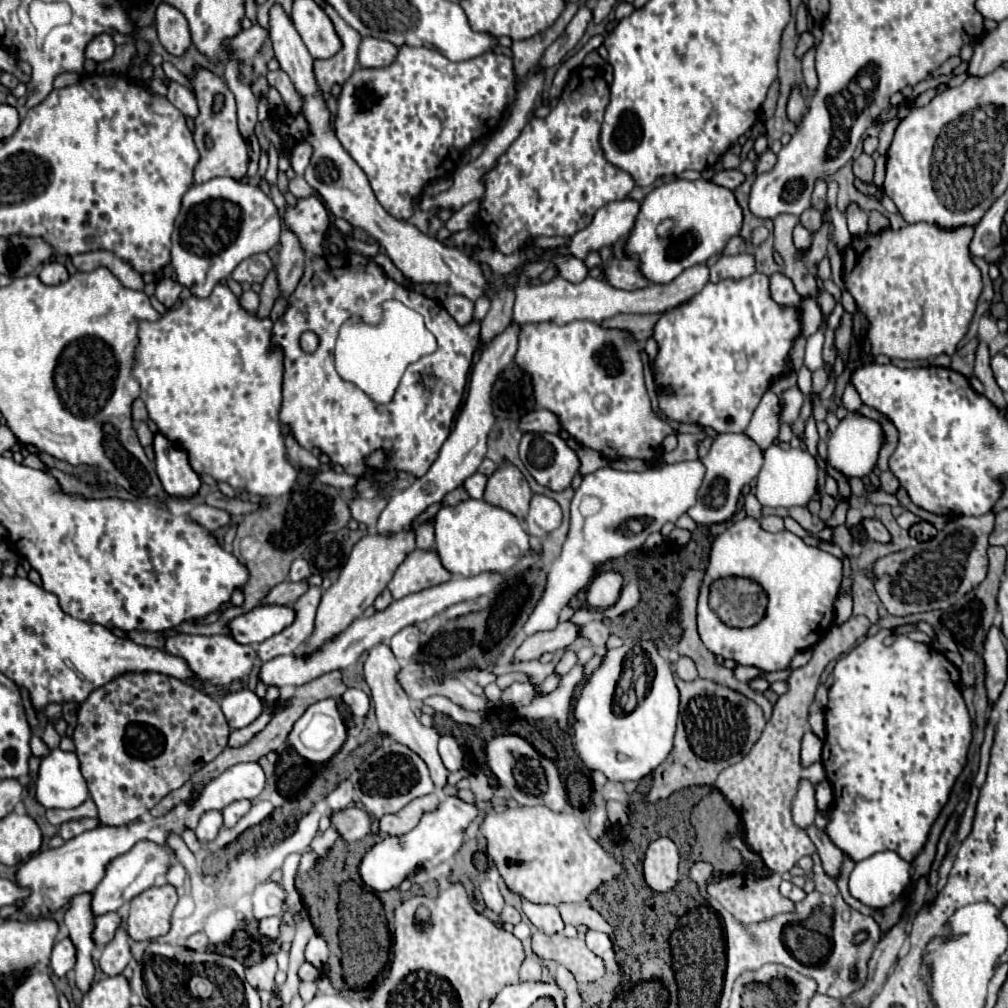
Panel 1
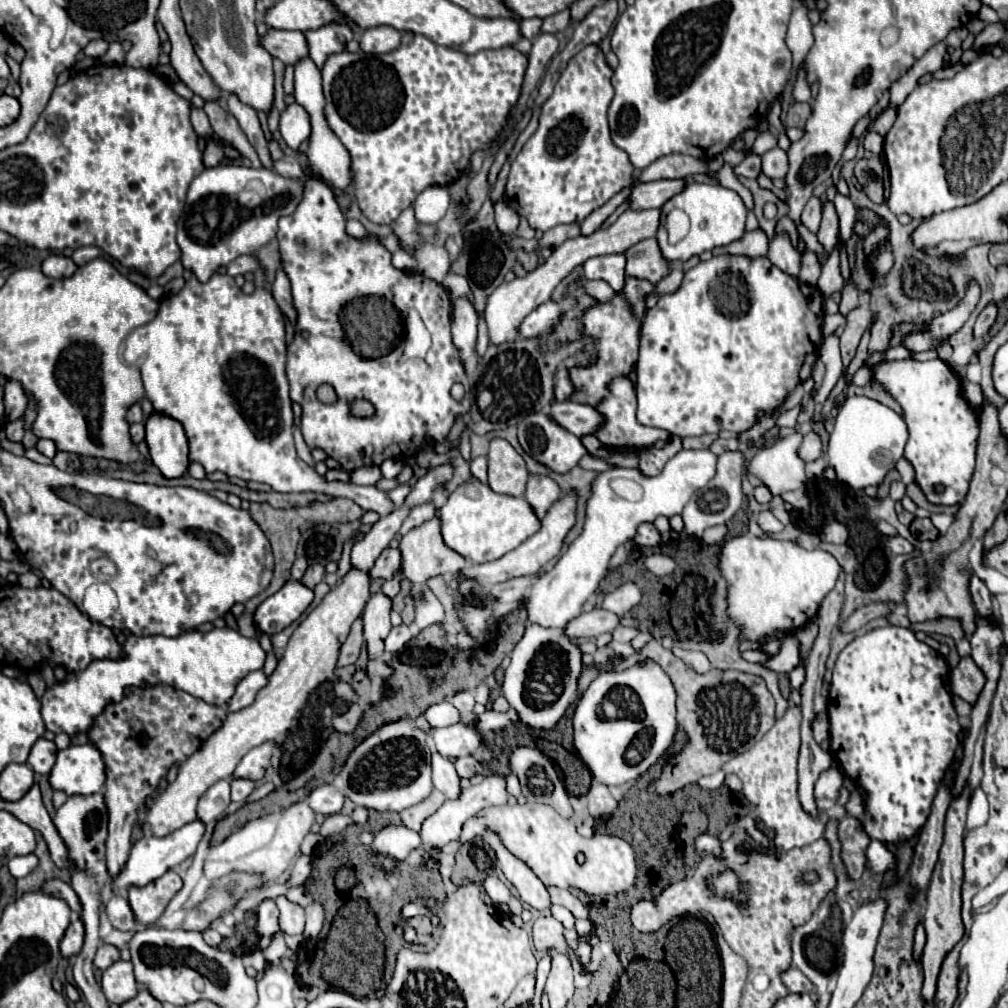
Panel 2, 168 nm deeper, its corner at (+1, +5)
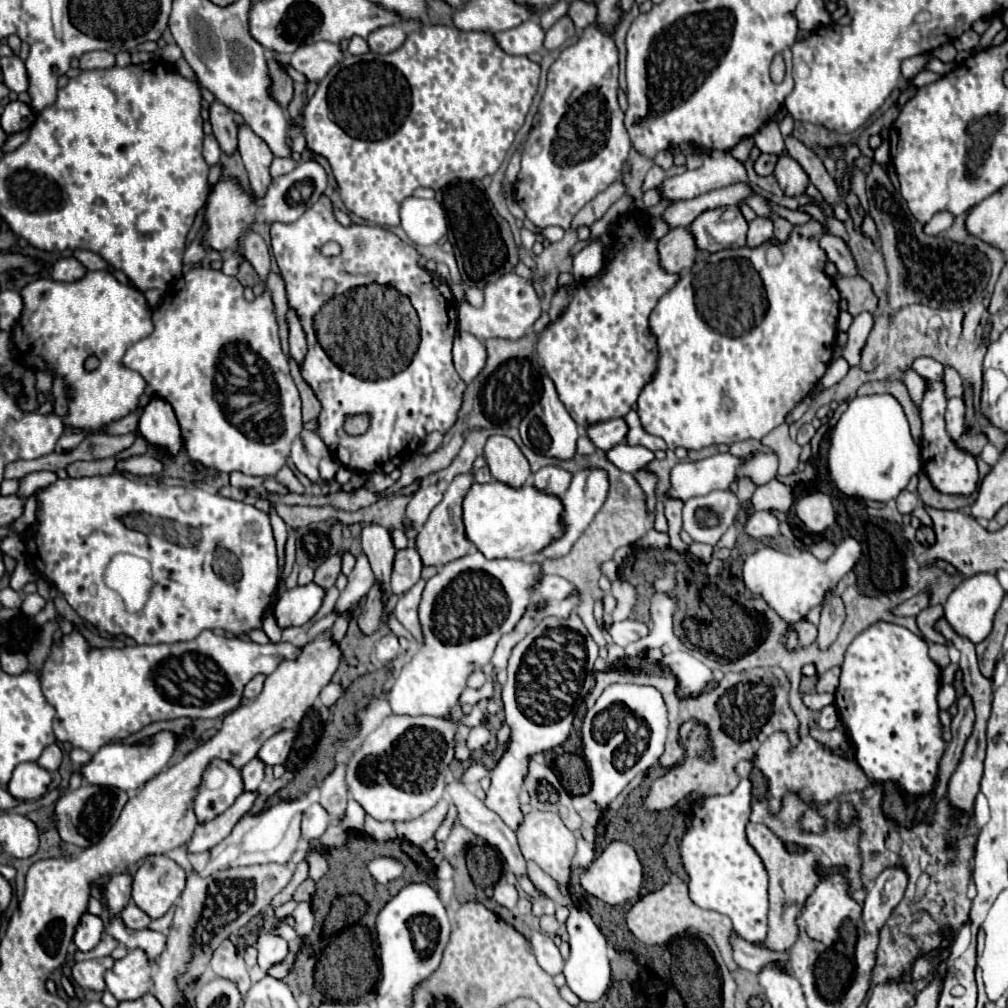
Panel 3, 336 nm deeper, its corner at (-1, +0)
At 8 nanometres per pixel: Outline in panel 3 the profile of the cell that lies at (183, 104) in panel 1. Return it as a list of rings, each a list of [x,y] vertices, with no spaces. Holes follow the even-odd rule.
[[[205,135],[203,139],[203,157],[209,165],[215,165],[219,163],[219,157],[221,157],[221,147],[217,143],[217,139],[213,135]]]

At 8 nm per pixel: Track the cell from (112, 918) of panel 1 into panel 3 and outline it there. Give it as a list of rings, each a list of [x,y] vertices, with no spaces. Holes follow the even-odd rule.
[[[133,901],[125,905],[125,909],[121,911],[121,919],[129,929],[145,929],[151,923],[151,919]]]

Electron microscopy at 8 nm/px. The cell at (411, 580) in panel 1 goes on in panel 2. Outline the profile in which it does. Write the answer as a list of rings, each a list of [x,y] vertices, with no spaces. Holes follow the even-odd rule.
[[[433,516],[433,520],[427,520],[425,524],[409,530],[401,544],[399,544],[399,550],[401,550],[401,556],[403,556],[403,574],[407,580],[411,582],[425,582],[427,578],[431,576],[437,576],[437,574],[453,574],[453,572],[459,572],[465,568],[465,558],[457,552],[453,552],[445,542],[443,542],[443,536],[441,536],[441,520],[439,516]]]

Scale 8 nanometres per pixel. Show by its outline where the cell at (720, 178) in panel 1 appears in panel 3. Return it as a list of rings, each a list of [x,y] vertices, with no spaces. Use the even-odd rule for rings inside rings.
[[[759,155],[759,159],[755,161],[755,173],[765,177],[765,175],[771,175],[773,173],[773,167],[775,167],[775,161],[777,157],[775,155]]]

